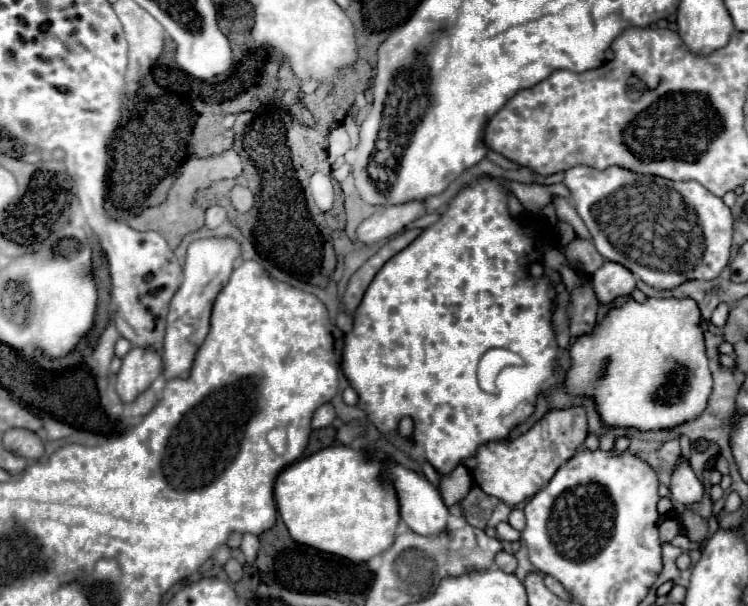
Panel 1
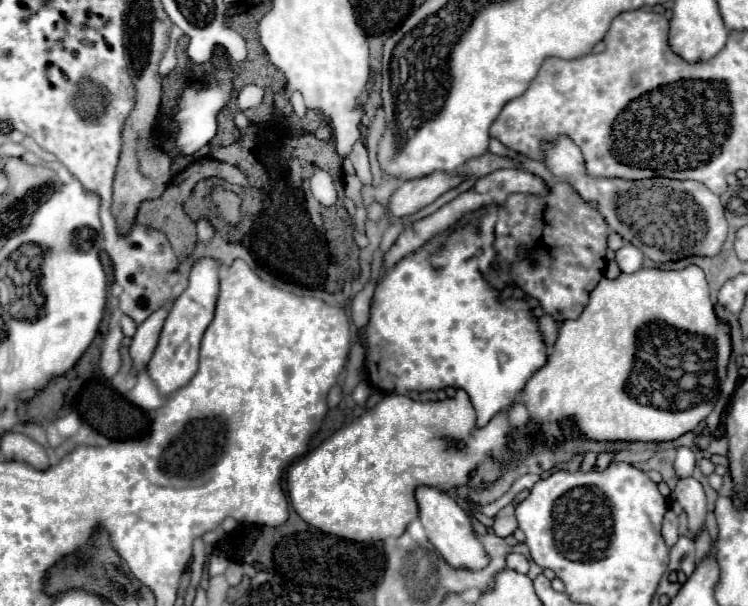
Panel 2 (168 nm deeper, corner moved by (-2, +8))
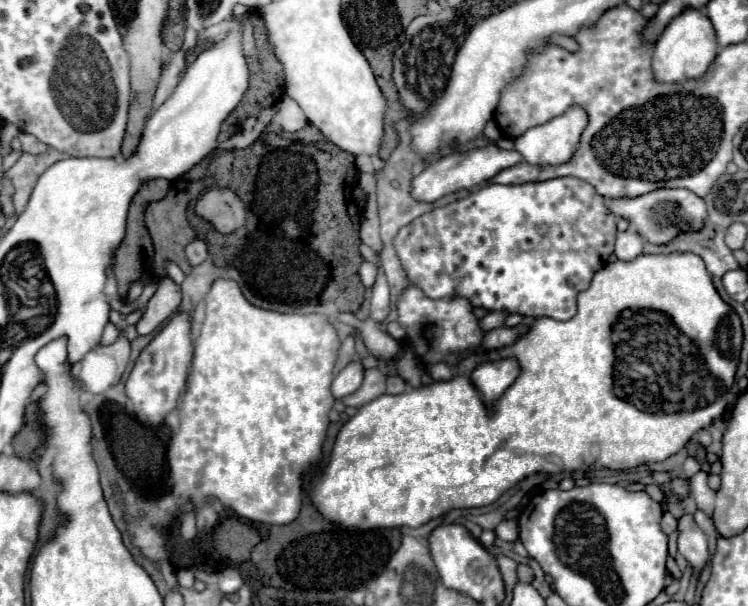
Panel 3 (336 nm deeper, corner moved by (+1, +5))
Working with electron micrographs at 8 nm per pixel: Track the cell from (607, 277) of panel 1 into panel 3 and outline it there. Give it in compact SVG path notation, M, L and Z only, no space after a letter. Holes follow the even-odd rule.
M632 227L626 229L626 231L620 231L618 233L618 239L616 239L616 257L622 259L622 261L630 261L634 257L638 257L642 253L642 245L644 245L644 239L640 239L638 231L634 231Z

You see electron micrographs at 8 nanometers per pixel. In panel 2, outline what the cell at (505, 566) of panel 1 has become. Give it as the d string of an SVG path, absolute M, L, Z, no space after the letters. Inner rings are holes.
M511 552L511 554L507 554L507 568L515 570L515 572L521 572L521 574L527 574L529 562L527 562L525 556L521 556L517 552Z

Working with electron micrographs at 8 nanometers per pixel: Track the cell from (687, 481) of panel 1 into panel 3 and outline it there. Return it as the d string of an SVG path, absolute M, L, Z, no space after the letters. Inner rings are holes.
M684 515L678 521L678 551L680 555L688 561L688 565L692 567L692 573L696 577L700 577L700 573L704 571L704 567L710 561L710 553L708 553L708 541L704 531L694 523L692 515Z

